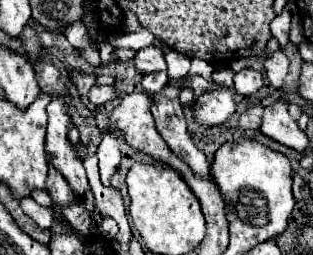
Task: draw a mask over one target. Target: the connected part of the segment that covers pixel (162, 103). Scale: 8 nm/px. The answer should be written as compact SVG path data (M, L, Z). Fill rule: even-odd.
M164 87L162 91L154 93L152 103L152 115L156 121L156 129L162 135L162 139L168 143L168 147L198 175L206 177L214 183L210 161L206 155L194 145L186 131L186 119L182 105L178 101L178 89Z

